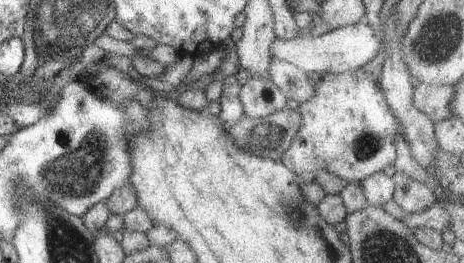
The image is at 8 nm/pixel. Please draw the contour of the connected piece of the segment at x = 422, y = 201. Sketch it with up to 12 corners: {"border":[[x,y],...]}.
{"border":[[403,172],[392,199],[407,214],[428,210],[434,191]]}

